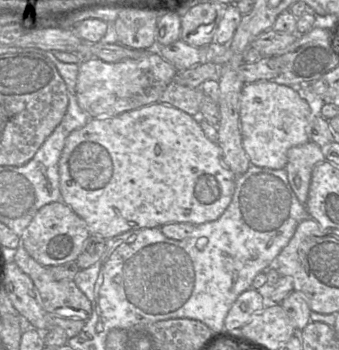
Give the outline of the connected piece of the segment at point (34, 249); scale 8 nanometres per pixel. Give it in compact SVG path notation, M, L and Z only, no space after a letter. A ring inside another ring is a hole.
M63 201L43 206L21 235L21 245L29 255L45 267L76 261L91 233L85 221Z

